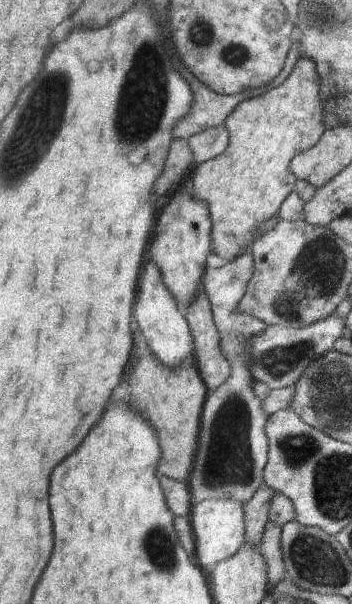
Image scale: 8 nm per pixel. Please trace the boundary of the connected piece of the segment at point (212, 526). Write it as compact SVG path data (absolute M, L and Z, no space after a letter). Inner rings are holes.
M212 498L193 504L189 515L193 536L195 537L195 553L199 567L206 573L212 570L219 561L229 559L237 553L245 543L245 511L243 502L237 499Z

